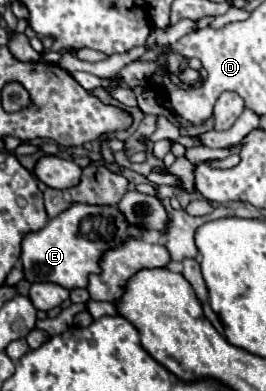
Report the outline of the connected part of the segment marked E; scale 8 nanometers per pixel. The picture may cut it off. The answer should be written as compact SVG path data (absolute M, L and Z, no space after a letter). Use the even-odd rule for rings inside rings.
M74 204L66 212L48 220L48 224L38 232L26 232L22 240L22 270L24 278L34 282L54 282L68 290L86 288L88 274L98 272L98 262L102 252L110 246L118 246L128 236L138 238L140 228L128 226L124 216L116 206L90 206Z

